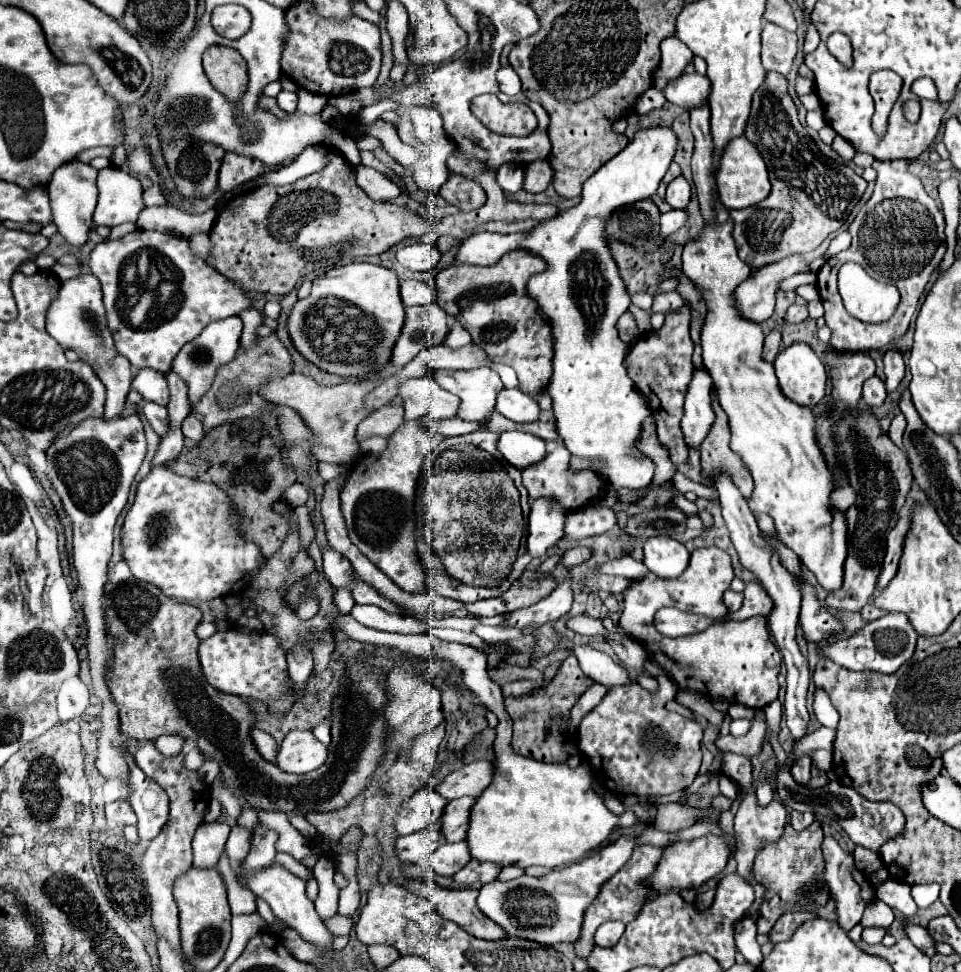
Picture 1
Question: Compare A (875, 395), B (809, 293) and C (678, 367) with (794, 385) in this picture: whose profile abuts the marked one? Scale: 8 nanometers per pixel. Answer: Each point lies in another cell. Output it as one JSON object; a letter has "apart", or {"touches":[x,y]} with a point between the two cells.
{"A":"apart","B":"apart","C":"apart"}

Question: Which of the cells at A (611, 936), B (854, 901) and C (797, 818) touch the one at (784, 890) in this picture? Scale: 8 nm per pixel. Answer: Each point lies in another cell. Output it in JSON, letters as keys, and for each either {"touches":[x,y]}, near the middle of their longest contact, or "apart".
{"A":"apart","B":{"touches":[823,868]},"C":{"touches":[802,829]}}

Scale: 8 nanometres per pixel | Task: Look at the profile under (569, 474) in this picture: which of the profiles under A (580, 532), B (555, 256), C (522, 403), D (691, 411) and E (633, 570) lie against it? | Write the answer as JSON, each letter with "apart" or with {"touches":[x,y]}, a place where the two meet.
{"A":{"touches":[583,506]},"B":{"touches":[598,474]},"C":"apart","D":"apart","E":"apart"}

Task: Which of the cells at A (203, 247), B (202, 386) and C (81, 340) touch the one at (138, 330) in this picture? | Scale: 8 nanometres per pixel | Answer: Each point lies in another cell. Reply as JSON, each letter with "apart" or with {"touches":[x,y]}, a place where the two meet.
{"A":{"touches":[195,252]},"B":{"touches":[198,335]},"C":{"touches":[106,319]}}

